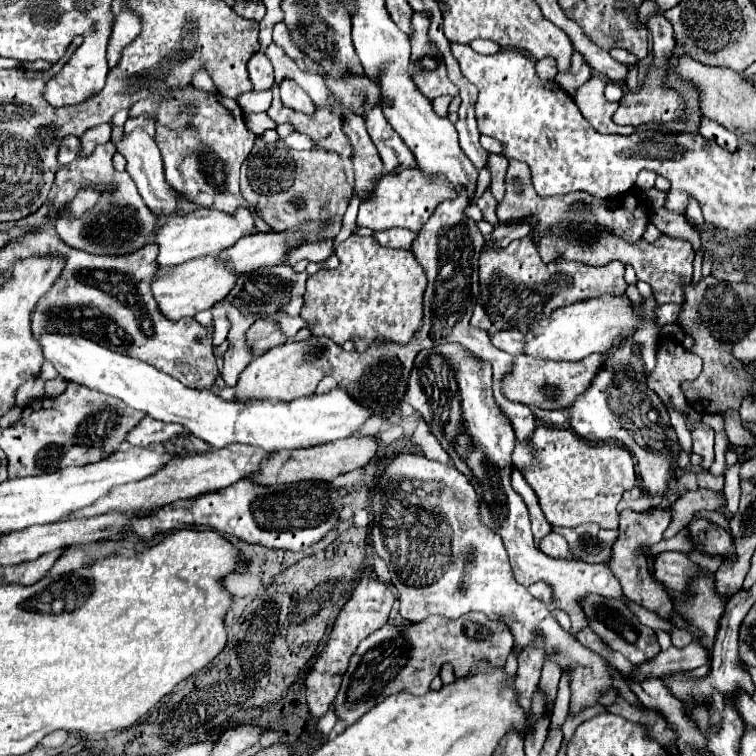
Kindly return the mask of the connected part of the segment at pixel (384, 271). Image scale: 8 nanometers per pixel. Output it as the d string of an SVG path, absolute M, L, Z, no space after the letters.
M348 236L336 246L340 266L336 270L318 270L306 282L304 306L300 316L312 324L310 332L314 336L326 336L336 344L344 340L354 340L356 350L366 350L372 340L384 336L386 340L406 342L420 328L422 322L422 294L426 288L426 274L422 266L414 260L412 252L394 252L380 246L372 236Z

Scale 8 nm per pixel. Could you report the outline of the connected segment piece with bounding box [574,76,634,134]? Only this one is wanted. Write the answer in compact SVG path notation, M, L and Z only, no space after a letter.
M590 78L582 88L578 88L578 96L574 98L576 106L580 108L582 116L602 134L630 134L634 126L620 126L612 120L618 104L608 102L604 98L604 82L600 78Z

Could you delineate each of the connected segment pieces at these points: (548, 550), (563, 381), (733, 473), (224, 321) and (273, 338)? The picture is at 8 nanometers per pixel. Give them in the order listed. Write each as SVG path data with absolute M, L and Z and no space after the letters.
M550 532L540 540L540 550L552 558L570 560L570 552L566 552L566 540L562 540L562 536L556 532Z
M590 354L578 362L554 362L554 360L530 360L530 356L516 356L512 360L512 372L502 378L500 392L510 402L520 402L534 408L554 410L566 408L578 392L584 392L586 384L594 378L594 372L602 366L602 354Z
M740 464L732 466L726 470L724 478L724 496L726 496L726 506L730 508L732 514L738 512L738 502L740 502L740 476L738 476L738 470L740 470Z
M226 316L214 320L214 346L218 346L220 342L226 340L228 330L230 330L230 320Z
M258 320L250 332L248 332L248 342L254 346L254 354L260 356L266 352L266 348L274 348L284 344L288 338L280 332L278 320Z

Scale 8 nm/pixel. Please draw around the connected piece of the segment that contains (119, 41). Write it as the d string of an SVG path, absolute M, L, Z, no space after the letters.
M123 8L120 16L116 18L114 32L110 36L110 42L107 46L108 68L112 70L118 64L118 58L122 56L122 50L142 32L142 22L140 16L128 8Z

